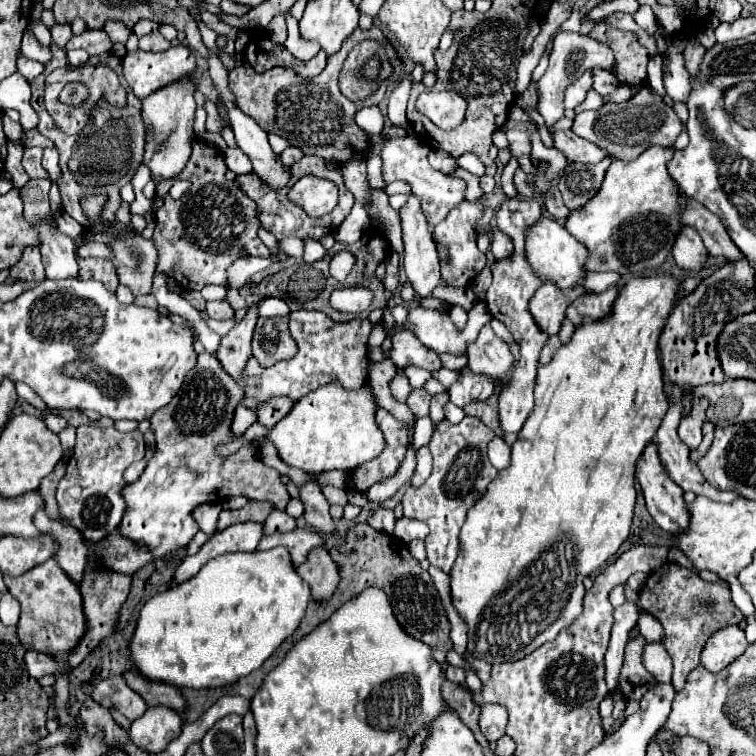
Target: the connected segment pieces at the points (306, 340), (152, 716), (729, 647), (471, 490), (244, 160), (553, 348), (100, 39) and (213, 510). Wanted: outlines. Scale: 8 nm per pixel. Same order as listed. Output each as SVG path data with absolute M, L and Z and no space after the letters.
M297 310L289 314L289 330L293 340L299 346L299 352L295 358L277 362L271 368L265 368L261 376L247 376L245 378L245 398L243 404L257 412L257 408L271 398L287 396L293 400L303 398L305 394L317 390L319 386L327 386L337 382L339 386L347 390L359 390L367 382L367 340L371 334L373 324L369 320L353 318L349 322L333 322L323 312L311 312L311 310Z
M155 706L131 724L129 738L141 750L149 754L159 754L177 734L181 734L181 726L181 714L165 706Z
M725 626L707 640L701 652L701 664L711 672L721 672L735 658L739 658L747 646L749 642L745 640L745 632L739 626Z
M465 416L459 424L451 424L449 420L437 422L429 442L433 454L433 472L419 490L407 488L401 500L405 518L417 518L429 526L431 532L425 540L427 560L431 566L441 568L447 574L457 558L459 530L465 522L467 510L485 494L489 482L497 476L497 470L487 458L487 444L493 438L495 432L475 416Z
M227 147L223 151L225 163L229 166L229 170L233 170L235 174L243 174L243 172L251 172L251 162L249 158L240 148Z
M555 334L555 336L551 336L551 338L547 340L547 344L543 346L541 356L539 356L539 364L547 364L547 362L551 360L551 356L553 356L559 348L561 348L561 340L559 340L559 336Z
M85 30L83 34L77 34L73 36L65 50L75 50L75 48L83 48L87 50L91 56L99 56L99 54L105 54L105 52L111 52L111 40L109 36L103 32L103 30Z
M213 502L213 504L201 504L193 510L193 518L195 522L199 524L199 530L203 530L205 534L213 534L215 532L215 526L219 518L219 512L221 512L221 504L219 502Z

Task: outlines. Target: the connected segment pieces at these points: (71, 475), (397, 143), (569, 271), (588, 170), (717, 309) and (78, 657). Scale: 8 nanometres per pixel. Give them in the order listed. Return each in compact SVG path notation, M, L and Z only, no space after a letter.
M79 426L77 444L71 458L67 460L67 472L55 492L59 514L63 514L63 520L69 526L77 528L87 540L97 542L109 536L119 526L125 510L121 490L127 482L123 478L123 472L131 462L141 460L143 456L145 442L139 430L121 434L115 428L101 430L93 426Z
M367 134L367 136L371 138L371 154L379 156L383 162L381 170L383 170L385 186L391 184L393 180L405 180L413 194L419 198L423 214L431 226L437 226L439 222L443 222L449 210L465 200L465 182L433 170L431 164L427 162L429 148L423 146L415 136L407 136L407 138L385 136L385 134Z
M541 216L539 222L535 222L533 226L527 228L527 234L525 234L525 258L527 258L529 266L531 266L531 270L533 270L539 278L543 278L543 282L553 282L553 284L559 286L559 288L573 288L573 286L577 286L577 282L587 274L587 270L581 268L583 262L587 260L587 250L585 250L557 220L547 218L547 216Z
M605 158L593 166L575 162L575 164L569 164L561 172L557 188L561 190L565 206L569 210L579 210L579 206L583 206L587 200L591 200L597 194L609 164L611 164L609 158Z
M749 260L729 262L717 268L711 276L707 276L699 288L687 294L671 312L665 330L659 338L661 364L665 378L679 386L681 390L695 388L699 384L723 382L723 370L719 366L719 358L715 352L717 336L723 326L747 312L755 310L755 274Z
M95 564L87 570L87 578L83 580L83 586L79 586L81 596L83 596L83 614L87 614L87 634L83 634L83 638L79 640L79 646L75 646L75 650L71 650L71 654L67 656L67 662L71 668L77 668L83 658L107 636L111 636L111 632L115 630L115 624L119 620L119 610L123 606L123 602L127 600L131 588L131 576L127 574L113 574L107 570L97 568Z

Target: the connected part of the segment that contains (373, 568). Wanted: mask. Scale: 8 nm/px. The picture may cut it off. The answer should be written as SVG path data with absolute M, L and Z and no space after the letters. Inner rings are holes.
M357 524L353 526L349 532L347 532L347 540L345 544L339 544L335 548L329 550L333 562L339 566L339 586L335 590L335 594L327 600L327 602L315 602L311 600L309 602L309 608L307 608L307 614L303 618L303 628L299 626L295 630L295 634L291 638L287 638L281 648L259 668L255 670L253 674L249 674L247 678L241 678L239 682L227 686L227 688L217 688L217 690L191 690L191 688L183 688L183 696L187 700L187 710L185 710L185 720L187 722L193 722L197 720L207 708L211 708L215 704L215 700L223 694L237 694L237 696L245 696L245 698L253 698L255 690L263 684L263 678L285 658L285 654L291 650L291 646L295 642L299 642L301 638L305 638L313 628L317 628L321 622L325 622L339 606L343 606L347 600L355 598L361 594L361 590L369 588L369 586L375 586L375 588L381 588L385 590L391 606L393 606L393 614L399 622L399 626L403 626L403 630L407 630L407 634L411 634L413 638L419 638L421 642L425 642L427 646L431 646L431 652L433 652L433 658L445 666L445 654L453 648L451 644L451 638L449 638L449 620L445 616L445 610L443 610L443 604L441 604L441 598L439 598L439 592L429 576L427 570L423 570L419 566L419 562L407 552L405 544L397 544L393 542L393 536L391 534L383 534L367 524Z

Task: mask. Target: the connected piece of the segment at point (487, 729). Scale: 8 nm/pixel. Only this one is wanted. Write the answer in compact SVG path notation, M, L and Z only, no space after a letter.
M487 704L481 708L481 718L479 718L479 726L483 736L489 742L499 740L501 736L505 736L505 728L507 728L507 710L499 704Z

